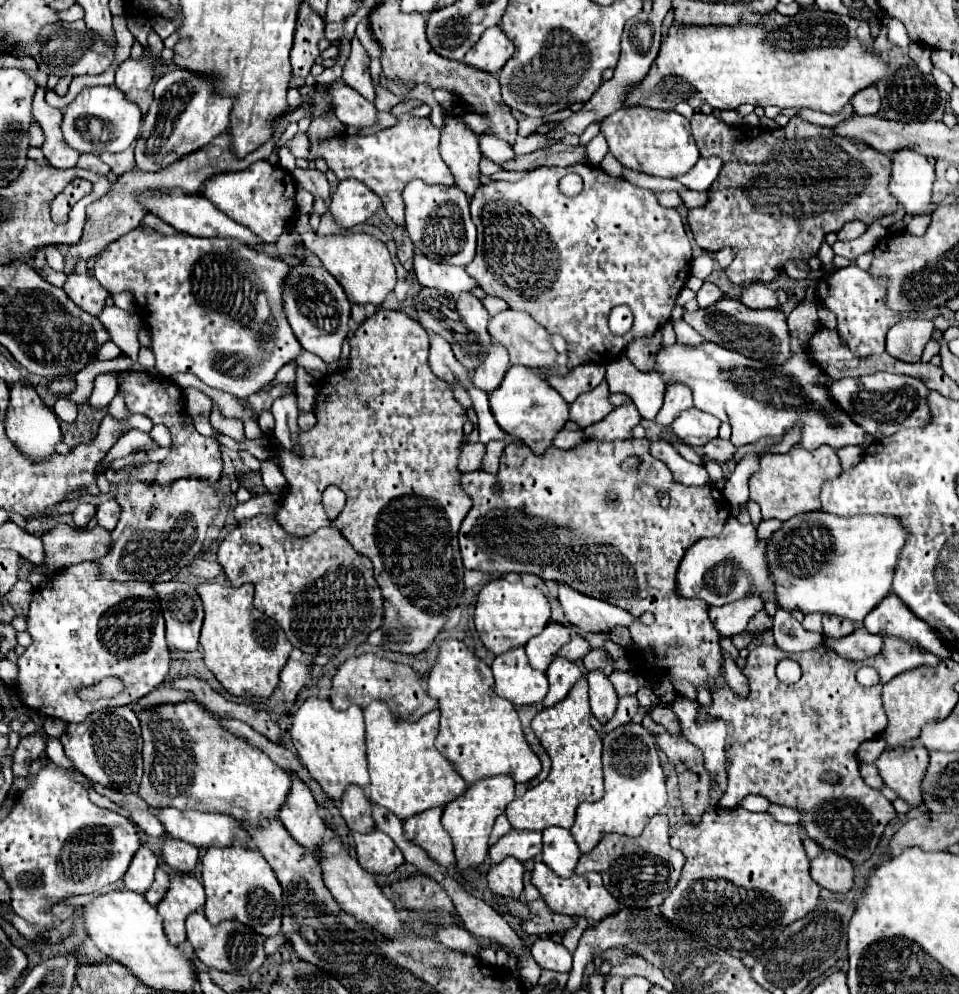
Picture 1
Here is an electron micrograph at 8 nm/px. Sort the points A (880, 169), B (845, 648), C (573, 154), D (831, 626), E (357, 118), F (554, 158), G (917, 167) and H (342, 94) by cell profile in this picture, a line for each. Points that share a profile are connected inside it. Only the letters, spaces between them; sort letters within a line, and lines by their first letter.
A
B
C F
D
E H
G

